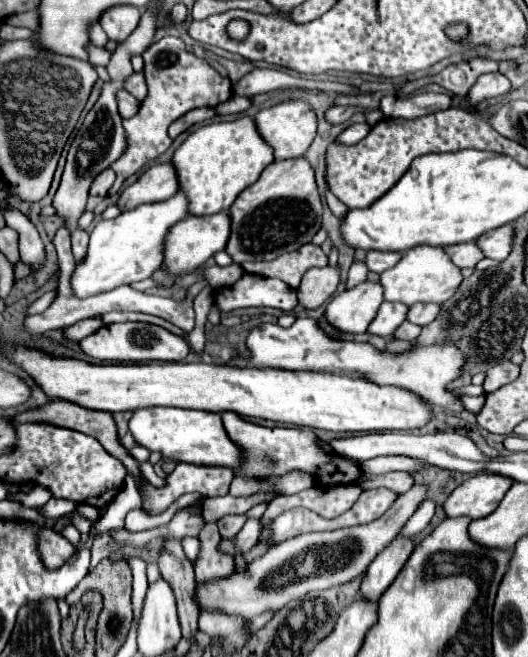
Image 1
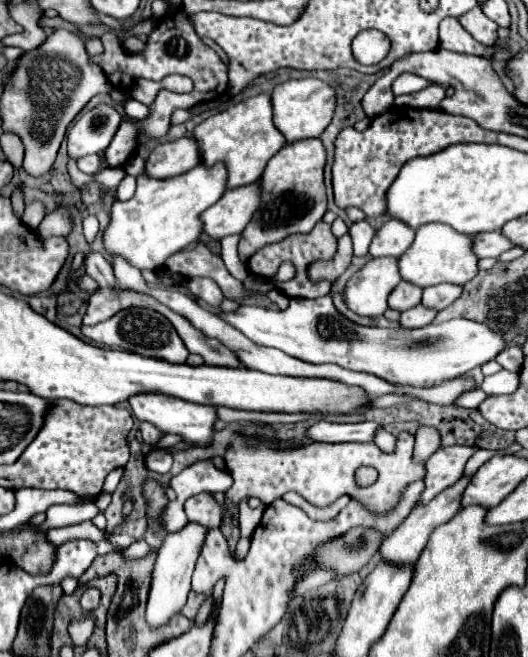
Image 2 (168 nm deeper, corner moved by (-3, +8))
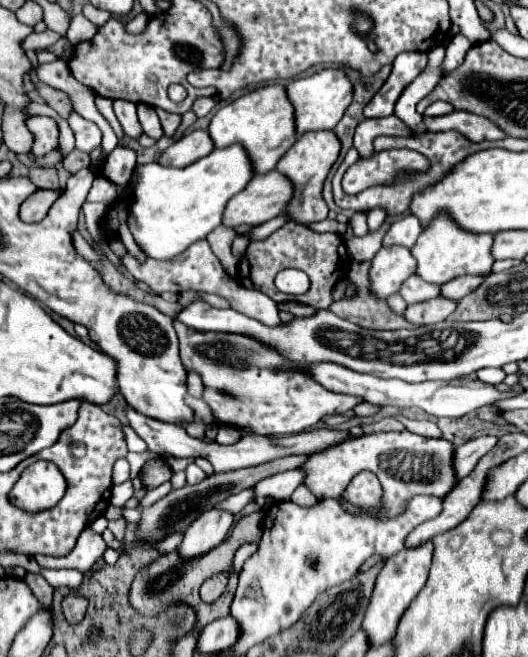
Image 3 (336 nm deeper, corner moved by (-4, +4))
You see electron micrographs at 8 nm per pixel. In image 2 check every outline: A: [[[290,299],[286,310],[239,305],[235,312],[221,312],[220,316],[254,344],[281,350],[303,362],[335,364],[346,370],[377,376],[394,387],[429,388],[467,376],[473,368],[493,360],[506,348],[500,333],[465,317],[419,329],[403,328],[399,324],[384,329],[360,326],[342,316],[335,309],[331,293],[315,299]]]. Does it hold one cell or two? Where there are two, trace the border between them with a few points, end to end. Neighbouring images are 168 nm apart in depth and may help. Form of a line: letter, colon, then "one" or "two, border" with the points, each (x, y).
A: one

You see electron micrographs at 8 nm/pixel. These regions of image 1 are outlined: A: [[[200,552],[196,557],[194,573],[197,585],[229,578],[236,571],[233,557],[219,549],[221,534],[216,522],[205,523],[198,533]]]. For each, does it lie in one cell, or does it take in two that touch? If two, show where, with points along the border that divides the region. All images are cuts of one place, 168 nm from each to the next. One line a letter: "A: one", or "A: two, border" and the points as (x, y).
A: one

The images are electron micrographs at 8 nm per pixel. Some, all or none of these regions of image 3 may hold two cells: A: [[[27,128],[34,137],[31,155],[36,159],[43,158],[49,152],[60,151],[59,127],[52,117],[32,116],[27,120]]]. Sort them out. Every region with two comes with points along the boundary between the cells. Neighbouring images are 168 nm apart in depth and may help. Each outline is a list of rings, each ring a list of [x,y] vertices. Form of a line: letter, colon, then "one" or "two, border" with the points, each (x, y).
A: one

